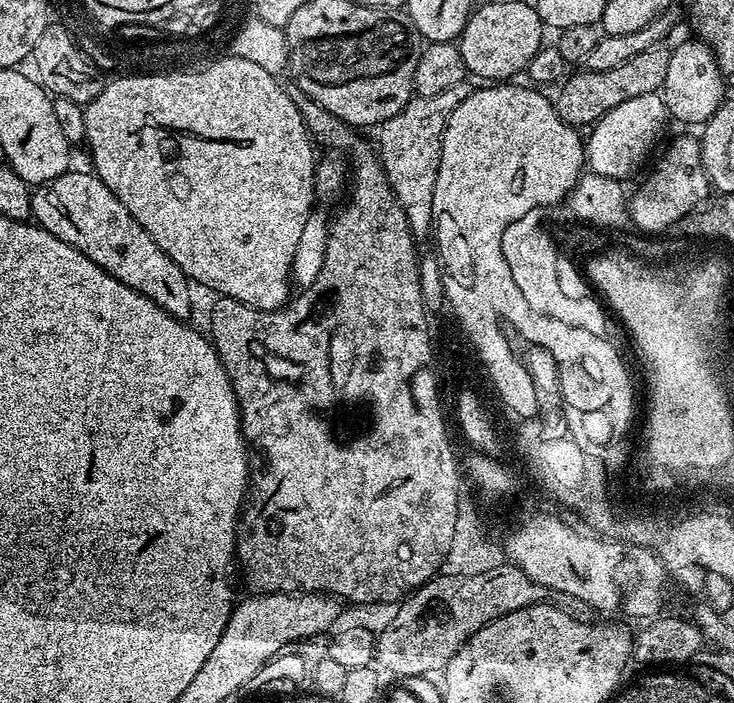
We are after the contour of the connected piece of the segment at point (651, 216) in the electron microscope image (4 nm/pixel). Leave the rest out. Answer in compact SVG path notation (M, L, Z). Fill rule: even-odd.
M695 135L680 136L660 156L656 169L644 180L644 185L630 196L630 220L644 234L660 234L663 228L676 226L680 219L695 212L709 199L710 185L700 153L700 141Z

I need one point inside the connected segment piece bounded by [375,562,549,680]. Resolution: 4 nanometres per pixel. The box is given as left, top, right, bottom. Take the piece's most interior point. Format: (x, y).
(433, 622)

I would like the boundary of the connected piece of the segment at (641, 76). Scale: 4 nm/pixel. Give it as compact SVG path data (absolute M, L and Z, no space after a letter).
M660 46L651 48L648 52L630 58L630 62L622 62L622 66L614 66L614 70L605 72L580 70L577 71L580 72L577 76L569 75L559 89L561 90L560 97L555 97L556 112L570 125L592 126L608 111L614 110L616 106L632 98L659 93L666 82L666 66L670 66L668 52L662 49L663 47Z

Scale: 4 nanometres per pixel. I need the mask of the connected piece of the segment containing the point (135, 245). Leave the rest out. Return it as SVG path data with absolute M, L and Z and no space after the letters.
M69 170L49 184L41 184L32 193L31 219L45 228L54 238L74 246L90 262L97 264L106 274L118 278L140 296L149 296L162 310L178 320L187 321L192 312L192 288L189 278L176 263L138 226L138 222L118 202L95 172Z

